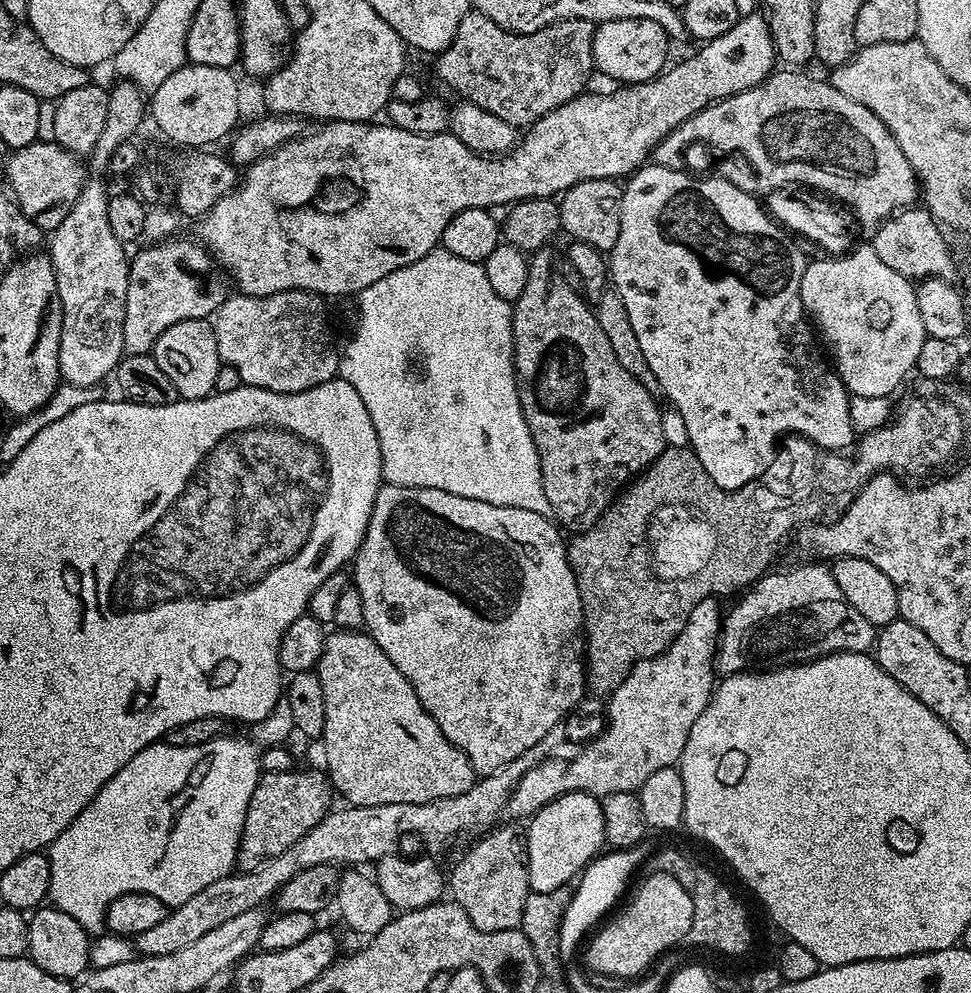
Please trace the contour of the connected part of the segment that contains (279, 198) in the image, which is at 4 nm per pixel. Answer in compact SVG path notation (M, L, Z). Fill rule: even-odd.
M741 15L738 23L730 30L726 30L726 34L722 34L722 38L707 41L701 48L704 49L694 53L689 60L684 60L681 64L676 65L673 63L655 80L647 80L631 86L620 86L617 87L617 92L608 92L605 96L588 96L589 94L575 96L570 102L558 106L550 114L546 114L531 125L519 137L516 147L510 152L503 153L499 158L489 158L487 155L470 150L462 142L458 142L456 136L447 131L440 132L436 136L423 136L422 134L410 134L401 128L394 128L387 122L334 120L325 123L321 127L324 128L321 132L312 132L309 136L301 134L295 140L287 140L285 144L278 146L275 152L270 152L261 160L255 160L253 164L247 165L243 169L242 179L236 187L226 193L224 197L218 198L214 202L213 208L199 218L195 225L197 226L197 234L195 233L195 235L208 255L226 273L227 279L235 287L237 284L240 287L237 289L245 296L269 296L279 292L302 290L303 292L315 292L316 295L325 298L331 298L331 296L355 297L362 290L366 290L366 286L374 286L374 282L378 282L378 278L386 278L386 274L394 274L394 270L402 270L402 266L410 266L414 262L418 262L418 258L433 252L440 244L446 226L450 226L450 218L462 214L462 210L474 210L475 208L496 210L499 204L511 206L521 200L556 198L567 188L583 180L611 180L631 176L655 153L658 142L662 142L662 138L666 138L666 134L670 134L682 122L686 122L686 118L698 114L708 104L714 104L718 100L725 100L734 94L758 86L766 77L772 75L778 64L776 47L768 29L768 21L763 15Z

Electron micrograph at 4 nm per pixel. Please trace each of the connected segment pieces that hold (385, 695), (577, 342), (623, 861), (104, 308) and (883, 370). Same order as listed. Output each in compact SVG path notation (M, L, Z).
M329 631L324 637L324 653L314 671L322 682L322 698L326 702L323 767L333 789L339 795L341 792L349 805L365 808L390 802L434 802L434 798L466 794L466 790L476 783L478 777L466 754L438 730L438 722L434 722L422 702L418 702L418 694L414 694L410 682L398 674L398 666L382 654L367 631Z
M548 250L537 251L529 259L526 290L522 290L520 297L512 304L512 361L516 367L516 389L522 406L522 414L526 418L526 426L534 438L534 446L542 470L542 490L546 490L546 499L552 504L552 516L561 529L569 528L569 533L585 532L590 526L594 526L594 522L598 522L598 518L620 495L625 485L639 476L648 465L653 464L664 453L666 447L664 420L660 417L659 406L656 405L657 397L648 392L646 386L642 386L642 382L638 382L638 378L634 378L634 374L627 372L622 367L622 362L618 362L602 326L598 326L598 318L590 307L589 301L581 293L570 290L570 287L566 286L559 277L553 254L548 253Z
M640 843L635 848L628 848L623 850L612 850L596 857L591 864L584 869L573 889L573 894L570 906L566 908L565 914L562 918L562 930L559 931L559 956L561 963L568 964L581 940L585 939L584 934L617 902L618 897L625 895L625 888L632 876L632 872L638 870L648 858L650 848L647 848L647 843Z
M120 80L116 82L116 86L109 89L107 112L105 125L102 128L102 135L98 138L98 142L95 143L94 150L88 155L88 172L91 176L84 183L83 189L79 192L78 198L75 200L74 206L71 207L70 213L66 218L53 229L51 233L52 241L49 242L48 248L46 244L47 255L52 257L52 265L56 271L56 281L58 282L58 294L60 295L60 304L64 307L64 317L62 318L62 334L60 335L60 349L58 350L58 362L60 363L60 379L63 383L73 384L76 387L94 387L96 385L103 385L103 380L113 375L116 371L116 367L119 366L120 361L124 359L126 353L124 351L124 343L122 342L122 326L126 326L126 286L128 285L128 266L130 263L129 253L124 253L124 242L115 237L114 232L111 229L110 218L107 217L109 210L109 189L106 190L105 184L98 178L92 179L94 176L106 176L109 171L109 164L114 151L118 150L119 146L129 143L135 136L133 136L140 128L143 120L146 120L148 112L148 106L143 89L137 87L136 84L129 82L128 80Z
M856 246L847 254L824 259L828 260L809 259L805 263L800 291L805 313L822 340L824 335L823 343L826 348L828 343L831 363L851 395L891 397L892 391L907 378L908 371L911 373L915 369L918 350L922 350L925 338L913 281L898 274L898 270L890 270L875 247Z

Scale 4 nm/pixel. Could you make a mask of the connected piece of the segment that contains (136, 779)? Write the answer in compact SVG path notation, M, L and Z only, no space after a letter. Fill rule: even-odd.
M281 696L270 714L253 725L249 732L248 736L220 734L198 746L157 742L134 754L134 758L98 790L86 810L82 810L82 814L48 845L51 907L62 910L62 914L70 914L70 918L90 934L103 933L110 902L122 894L154 894L154 898L164 904L175 906L194 898L198 890L206 890L210 882L218 882L218 878L229 875L237 867L236 855L250 794L254 794L254 786L258 786L262 775L259 756L265 748L281 747L295 733L294 714L288 698Z

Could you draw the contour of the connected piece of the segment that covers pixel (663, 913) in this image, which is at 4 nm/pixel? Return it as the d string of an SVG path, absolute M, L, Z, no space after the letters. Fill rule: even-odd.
M666 873L645 875L642 880L636 893L627 897L628 905L592 941L587 941L588 964L593 973L639 977L647 973L665 952L675 949L675 944L680 944L690 930L694 902L692 893L682 886L682 882Z

